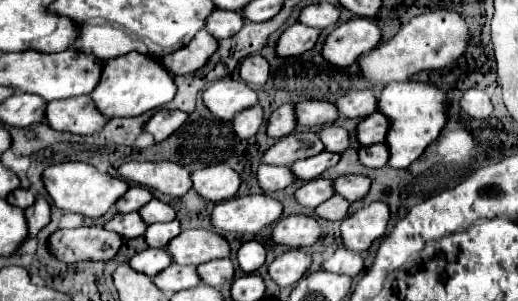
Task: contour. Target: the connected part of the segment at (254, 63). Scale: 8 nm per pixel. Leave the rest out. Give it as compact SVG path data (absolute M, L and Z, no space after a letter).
M251 54L251 56L243 58L243 62L239 66L239 76L243 82L247 82L251 86L261 86L269 78L269 64L263 56Z

